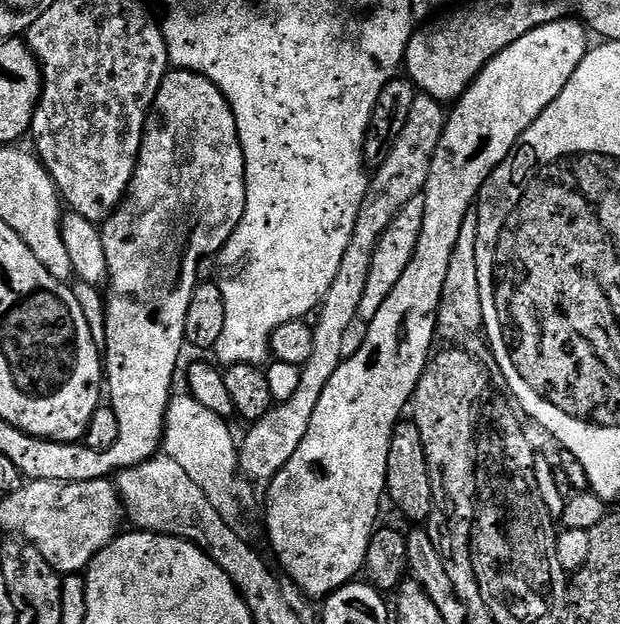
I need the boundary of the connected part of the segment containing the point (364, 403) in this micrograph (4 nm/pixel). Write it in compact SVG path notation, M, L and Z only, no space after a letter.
M563 20L538 26L532 32L520 36L520 40L516 40L511 46L499 52L480 71L474 83L462 93L461 98L453 103L452 109L449 111L446 119L443 138L440 140L439 147L436 148L436 154L432 156L431 172L428 174L428 180L424 187L426 199L423 200L422 207L420 207L422 227L418 233L418 243L414 246L414 255L408 260L408 264L404 268L400 280L396 280L396 284L389 287L387 294L390 295L387 296L386 294L377 303L374 316L369 319L367 325L370 327L365 327L364 337L360 344L360 352L356 352L351 358L343 358L340 368L336 368L336 373L332 375L332 380L328 380L324 392L320 392L320 400L316 403L316 412L312 412L312 420L308 423L308 432L304 435L304 440L300 440L300 448L296 448L296 452L292 452L292 460L288 460L288 464L284 464L284 468L280 468L280 472L276 472L276 476L271 478L265 487L265 490L267 489L266 534L270 537L270 546L274 549L274 554L278 557L279 564L286 569L286 574L290 577L287 579L311 600L317 600L317 598L319 600L325 599L327 596L333 594L335 590L341 588L341 586L346 586L350 582L355 581L363 569L364 556L368 552L370 537L374 535L376 529L376 523L374 521L378 518L378 505L381 504L382 498L384 502L384 495L387 493L386 473L388 472L388 452L392 444L394 428L403 417L402 409L405 406L407 409L411 405L414 388L427 362L432 357L432 351L435 349L434 338L436 339L436 335L438 334L438 310L442 306L442 290L446 287L446 282L450 278L451 269L456 262L456 255L460 250L458 241L462 238L462 225L466 222L466 213L469 210L471 213L472 207L478 201L478 193L482 190L482 185L488 180L488 176L492 176L495 168L510 155L512 148L520 140L523 132L542 115L544 108L548 108L548 104L552 104L552 100L556 100L556 96L560 96L560 92L564 92L564 84L568 84L568 80L572 80L572 72L576 72L580 60L584 60L584 56L586 55L588 49L586 34L588 35L587 27L578 20Z

